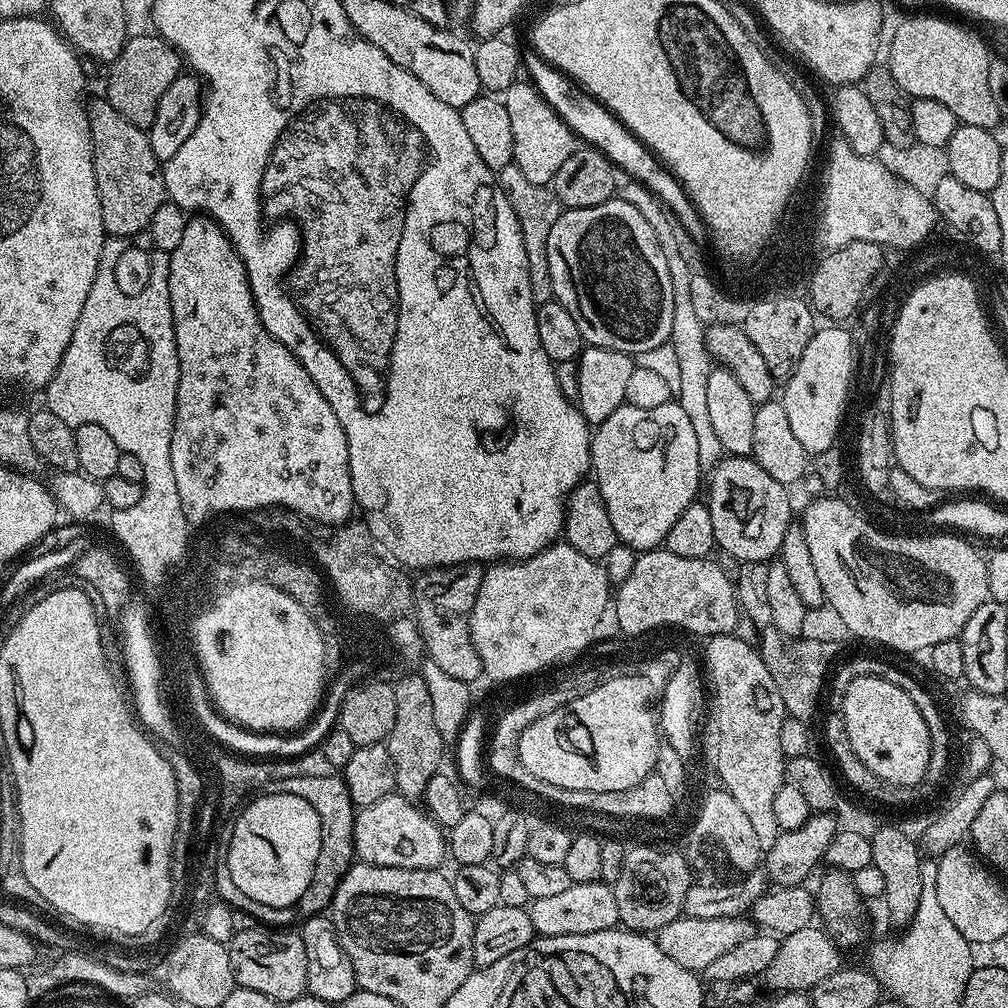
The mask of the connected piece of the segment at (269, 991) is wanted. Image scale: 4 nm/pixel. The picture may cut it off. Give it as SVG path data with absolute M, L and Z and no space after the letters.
M272 926L254 927L241 927L227 943L234 978L239 987L258 990L258 994L266 994L266 998L274 998L287 1006L308 990L306 946L302 946L299 931L277 930Z

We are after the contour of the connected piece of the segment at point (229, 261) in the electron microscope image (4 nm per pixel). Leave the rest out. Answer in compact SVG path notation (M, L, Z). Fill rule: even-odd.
M196 214L196 215L193 215L193 216L196 216L196 217L194 217L194 218L193 218L193 220L192 220L192 218L191 218L191 219L189 219L189 220L188 220L188 221L187 221L187 224L186 224L186 226L185 226L185 230L184 230L184 231L183 231L183 237L182 237L182 242L180 242L180 243L179 243L179 245L178 245L178 248L177 248L177 249L174 249L174 250L173 250L173 252L171 252L171 253L170 253L170 255L169 255L169 257L168 257L168 281L169 281L169 282L170 282L170 306L171 306L171 307L172 307L172 317L173 317L173 318L174 318L174 334L175 334L175 335L176 335L176 345L177 345L177 346L178 346L178 362L179 362L179 363L180 363L180 377L179 377L179 378L178 378L178 398L177 398L177 399L176 399L176 417L175 417L175 418L174 418L174 430L173 430L173 431L172 431L172 441L171 441L171 442L170 442L170 462L174 462L174 482L178 482L178 498L182 498L182 510L183 510L183 511L184 511L184 513L185 513L185 514L186 514L186 518L187 518L187 519L188 519L188 520L189 520L189 522L196 522L196 520L208 520L208 519L210 519L210 518L211 518L211 516L216 516L216 515L218 515L218 514L219 514L219 512L224 512L224 514L231 514L231 513L232 513L232 511L233 511L233 510L234 510L234 509L235 509L235 508L250 508L250 507L251 507L251 506L252 506L252 505L259 505L259 504L269 504L269 501L274 501L274 500L277 500L277 503L279 503L279 502L281 502L281 501L284 501L284 504L290 504L290 505L292 505L292 507L296 507L296 508L300 508L300 509L303 509L303 510L304 510L304 512L308 512L308 514L309 514L309 515L313 515L313 516L318 516L318 517L319 517L319 521L320 521L320 523L321 523L321 525L322 525L322 526L335 526L335 525L339 525L339 524L343 524L343 523L345 523L345 522L348 522L348 521L351 521L351 520L352 520L352 519L353 519L353 517L352 517L352 508L353 508L353 512L354 512L354 505L355 505L355 504L356 504L356 499L355 499L355 498L354 498L354 490L353 490L353 489L352 489L352 483L351 483L351 482L350 482L350 454L349 454L349 453L348 453L348 447L347 447L347 446L346 446L346 430L342 430L342 422L338 422L338 414L334 414L334 409L332 409L332 408L331 408L331 406L330 406L330 402L326 402L326 398L322 398L322 390L318 390L318 386L314 386L314 378L310 378L310 374L306 374L306 370L305 370L305 369L304 369L304 367L303 367L303 366L302 366L302 362L301 362L301 361L300 361L300 360L299 360L299 359L298 359L298 358L294 358L294 354L290 354L290 350L289 350L289 349L288 349L288 348L287 348L287 347L286 347L286 346L282 346L282 342L278 342L278 338L274 338L274 337L273 337L273 336L272 336L272 335L271 335L271 334L269 334L269 332L268 332L268 331L267 331L267 330L266 330L266 326L262 326L262 318L261 318L261 317L260 317L260 315L259 315L259 314L258 314L258 310L257 310L257 309L256 309L256 303L255 303L255 302L254 302L254 298L253 298L253 297L252 297L252 291L251 291L251 290L250 290L250 282L249 282L249 281L248 281L248 275L247 275L247 274L246 274L246 266L245 266L245 265L244 265L244 263L243 263L243 262L242 262L242 258L241 258L241 257L240 257L240 255L238 255L238 253L237 253L237 252L236 252L236 247L235 247L235 246L234 246L234 245L233 245L233 244L232 244L232 239L231 239L231 238L229 238L229 236L227 236L227 235L226 235L226 234L225 234L225 232L224 232L224 230L223 230L223 228L221 228L221 227L220 227L220 225L219 225L219 224L217 224L217 223L216 223L216 221L215 221L215 220L213 220L213 219L211 219L211 218L209 218L209 217L208 217L208 216L207 216L207 215L204 215L204 214Z

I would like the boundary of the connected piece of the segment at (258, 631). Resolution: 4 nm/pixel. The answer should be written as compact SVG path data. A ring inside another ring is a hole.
M248 580L244 583L233 583L226 589L213 604L205 603L196 613L194 622L194 642L196 643L196 658L199 663L200 671L204 674L204 680L208 683L208 694L212 697L213 704L222 713L225 720L230 720L234 724L240 725L261 734L284 734L287 728L290 730L298 729L299 720L304 720L304 715L314 708L314 702L325 691L326 675L324 652L320 649L320 639L314 638L312 624L306 622L306 617L299 613L297 601L290 594L286 594L278 586L270 585L266 581Z

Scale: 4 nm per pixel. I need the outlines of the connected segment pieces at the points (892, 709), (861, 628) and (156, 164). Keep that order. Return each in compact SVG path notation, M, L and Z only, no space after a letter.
M873 676L854 678L854 682L843 685L842 692L844 692L842 715L845 730L858 758L866 762L866 766L888 784L919 784L930 766L932 739L913 696L906 694L906 690L901 690L899 686L894 686L894 682L886 682Z
M829 497L811 508L802 518L802 527L806 546L810 546L810 560L814 562L814 570L818 570L818 582L822 582L827 607L832 607L845 630L853 632L860 640L873 640L896 652L931 650L938 642L957 639L966 622L970 622L970 614L990 599L988 561L982 552L980 556L974 545L967 544L963 535L947 534L943 539L934 535L931 539L915 540L881 536L857 519L844 504L832 503Z
M107 98L89 99L86 107L104 231L114 238L135 237L134 234L143 233L157 219L156 211L166 204L164 169L151 150L147 131L134 126L134 122L126 122Z

